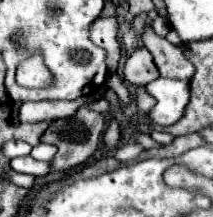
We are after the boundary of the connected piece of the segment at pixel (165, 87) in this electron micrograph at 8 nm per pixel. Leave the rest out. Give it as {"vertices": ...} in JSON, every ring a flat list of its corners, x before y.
{"vertices":[[158,77,156,81,146,85,146,91,156,97,154,109,148,113,148,117,154,121,154,111,166,113,166,111,184,111,186,109,186,99,190,95,190,81,182,79,168,79,168,77]]}

